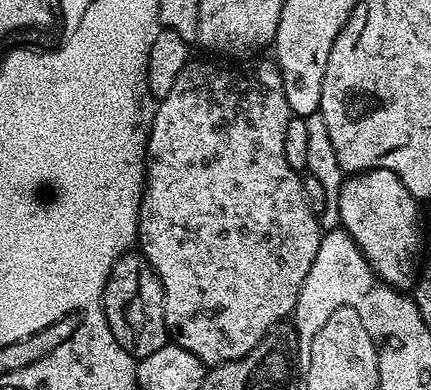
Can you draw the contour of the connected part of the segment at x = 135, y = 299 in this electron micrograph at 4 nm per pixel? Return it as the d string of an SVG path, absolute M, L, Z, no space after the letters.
M129 251L115 261L104 288L103 310L106 315L106 323L110 323L110 331L114 331L114 339L118 339L118 347L126 350L131 357L139 359L146 355L154 355L154 351L169 344L170 338L164 318L164 288L143 253Z

